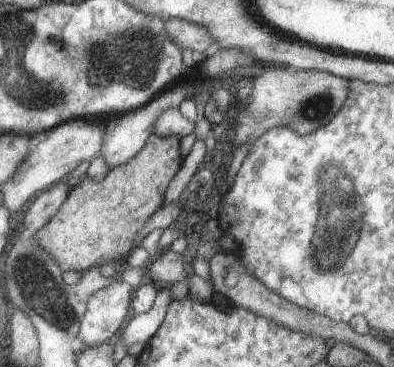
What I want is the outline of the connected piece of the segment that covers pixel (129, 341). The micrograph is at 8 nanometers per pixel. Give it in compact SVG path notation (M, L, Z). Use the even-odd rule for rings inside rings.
M169 288L158 289L151 310L136 316L125 326L121 338L125 340L126 347L143 342L146 343L159 330L160 324L168 313L172 301L172 294Z

